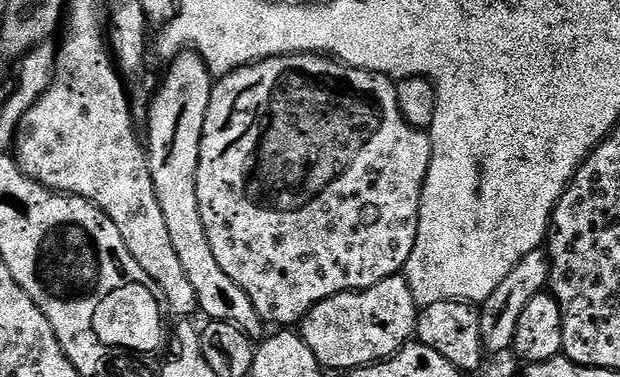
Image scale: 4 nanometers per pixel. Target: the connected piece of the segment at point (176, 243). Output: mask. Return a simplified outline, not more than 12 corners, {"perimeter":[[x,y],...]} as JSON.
{"perimeter":[[168,62],[147,109],[149,170],[171,244],[210,321],[262,336],[211,252],[197,168],[215,78]]}

